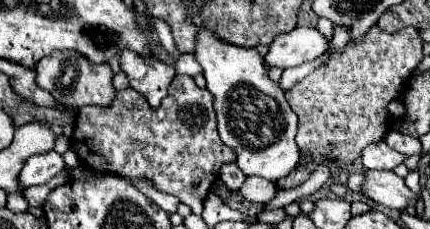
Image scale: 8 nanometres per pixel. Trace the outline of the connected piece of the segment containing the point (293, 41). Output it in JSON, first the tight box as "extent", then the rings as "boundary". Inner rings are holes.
{"extent":[265,26,329,68],"boundary":[[[295,26],[291,32],[279,34],[275,42],[269,46],[269,54],[265,62],[269,66],[289,68],[299,66],[303,62],[315,60],[329,48],[325,36],[313,26]]]}

